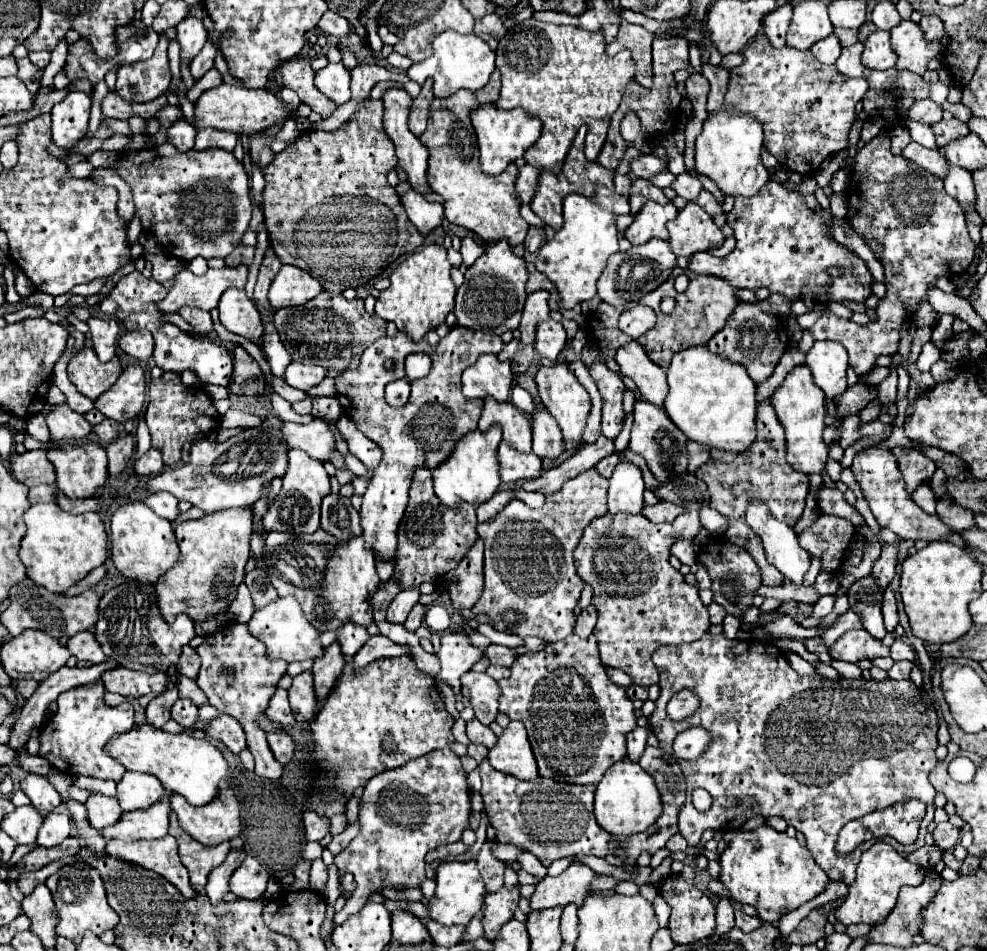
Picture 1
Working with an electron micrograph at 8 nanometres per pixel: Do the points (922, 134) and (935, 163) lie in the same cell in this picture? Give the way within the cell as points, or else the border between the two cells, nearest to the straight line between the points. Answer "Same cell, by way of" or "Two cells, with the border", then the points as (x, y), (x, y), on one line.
Two cells, with the border (912, 141), (915, 141), (916, 143), (919, 143), (920, 145), (927, 147), (928, 149), (937, 148)

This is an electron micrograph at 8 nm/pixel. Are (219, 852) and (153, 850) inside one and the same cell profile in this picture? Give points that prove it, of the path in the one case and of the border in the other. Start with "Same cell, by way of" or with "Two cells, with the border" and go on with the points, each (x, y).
Two cells, with the border (169, 834), (176, 838), (180, 861), (188, 870), (190, 885), (197, 891), (197, 894)

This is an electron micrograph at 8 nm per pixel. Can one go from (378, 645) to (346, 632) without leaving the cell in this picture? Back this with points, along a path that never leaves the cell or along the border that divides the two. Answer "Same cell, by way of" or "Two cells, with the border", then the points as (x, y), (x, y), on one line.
Two cells, with the border (349, 660), (357, 652), (359, 652), (359, 650), (365, 645), (365, 642), (368, 642), (369, 638), (371, 637)

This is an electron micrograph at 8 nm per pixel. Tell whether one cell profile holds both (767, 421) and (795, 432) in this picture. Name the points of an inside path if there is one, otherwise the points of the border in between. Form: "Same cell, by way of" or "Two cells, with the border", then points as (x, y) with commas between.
Two cells, with the border (769, 400), (778, 416), (778, 421), (780, 421), (784, 428), (787, 464), (794, 471), (809, 475)

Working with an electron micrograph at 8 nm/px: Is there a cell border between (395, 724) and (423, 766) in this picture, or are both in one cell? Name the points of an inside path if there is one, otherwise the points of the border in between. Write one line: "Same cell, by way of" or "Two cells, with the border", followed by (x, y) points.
Two cells, with the border (361, 790), (372, 777), (382, 773), (382, 771), (403, 767), (408, 761), (423, 757), (432, 751), (449, 747)

